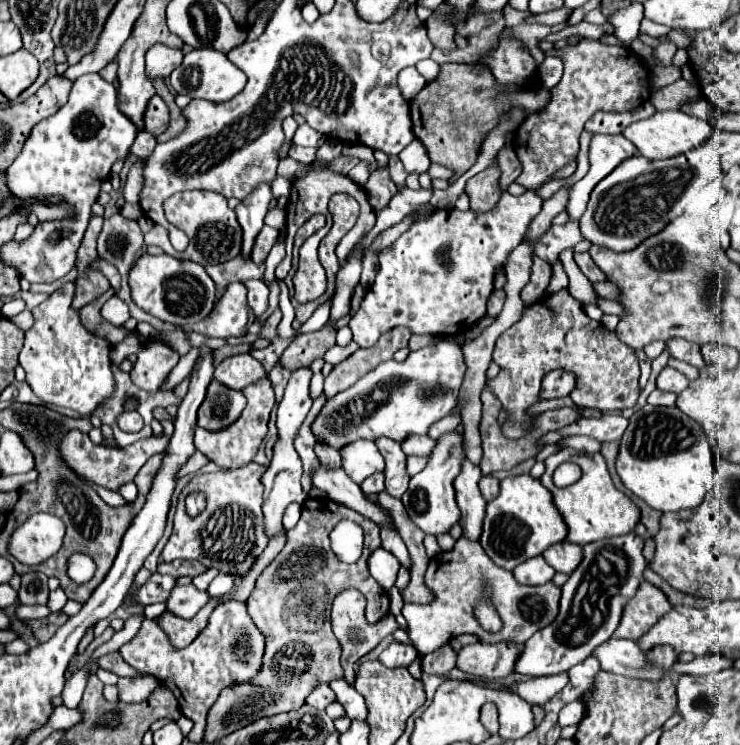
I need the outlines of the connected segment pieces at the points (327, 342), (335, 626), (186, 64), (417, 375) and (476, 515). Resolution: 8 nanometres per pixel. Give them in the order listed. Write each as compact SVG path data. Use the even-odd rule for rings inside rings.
M324 325L320 331L298 335L280 357L280 365L288 371L298 367L310 367L310 363L322 357L330 347L336 345L336 329Z
M346 589L342 591L334 603L332 603L332 631L338 637L340 645L342 645L342 667L344 667L344 677L348 683L354 683L354 663L364 657L366 653L370 653L384 637L392 635L398 629L398 623L394 619L394 615L386 615L382 617L378 623L368 623L365 618L366 599L362 593L354 591L354 589Z
M192 49L184 55L184 61L172 71L170 75L170 87L176 93L188 95L192 99L208 99L214 103L230 101L234 95L238 95L246 85L246 75L242 69L238 69L228 57L214 49Z
M438 339L424 349L410 351L402 363L386 361L378 365L350 389L326 401L312 425L312 433L336 449L356 439L376 439L380 435L386 435L398 443L408 433L426 435L434 421L450 415L456 407L464 373L466 363L462 345L454 339ZM382 383L390 385L388 393L378 389Z
M470 461L464 463L460 475L454 481L456 487L456 499L460 507L460 527L462 537L470 541L478 541L482 535L482 523L486 517L486 501L480 495L480 483L482 471L480 467L472 465Z

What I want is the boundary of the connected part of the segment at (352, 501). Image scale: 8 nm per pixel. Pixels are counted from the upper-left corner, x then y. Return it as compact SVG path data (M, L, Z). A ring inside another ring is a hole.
M318 465L312 471L312 483L324 491L328 491L328 497L336 503L342 503L354 511L358 511L360 515L372 519L378 525L386 525L388 527L388 519L384 517L384 513L380 511L380 507L376 507L374 503L366 501L362 495L362 489L350 481L350 477L346 475L346 471L342 467L328 467L328 465Z

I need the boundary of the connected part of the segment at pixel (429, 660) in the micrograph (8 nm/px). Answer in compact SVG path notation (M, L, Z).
M446 643L446 647L440 647L438 651L422 657L422 671L434 675L446 675L456 665L456 655L458 653L452 649L452 645Z

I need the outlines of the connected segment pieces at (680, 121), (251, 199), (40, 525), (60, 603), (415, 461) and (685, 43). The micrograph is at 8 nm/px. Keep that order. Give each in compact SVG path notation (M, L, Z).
M680 109L676 111L656 111L652 117L644 121L636 121L624 129L626 139L630 139L638 153L646 159L668 159L682 155L690 149L700 147L706 139L710 139L710 133L714 133L714 127L698 117L692 117Z
M262 185L254 193L250 193L234 209L236 217L238 217L238 223L240 223L242 231L244 231L244 235L242 235L242 251L240 251L242 259L250 259L250 251L254 247L254 239L256 239L258 231L264 225L264 215L268 211L270 203L272 203L270 185Z
M36 513L30 519L26 519L24 525L16 527L8 541L8 551L12 557L16 557L24 565L34 566L47 560L56 554L63 544L66 527L62 519L50 515L50 513Z
M56 589L56 591L52 591L52 593L50 593L50 601L48 601L48 607L50 607L52 611L62 611L62 607L66 605L66 601L68 601L66 593L64 593L62 589Z
M406 457L406 469L408 469L408 475L416 475L418 471L422 471L426 465L426 457Z
M671 30L668 33L669 41L676 44L678 48L682 48L685 50L692 44L691 39L689 38L690 37L688 37L684 32L678 30Z

